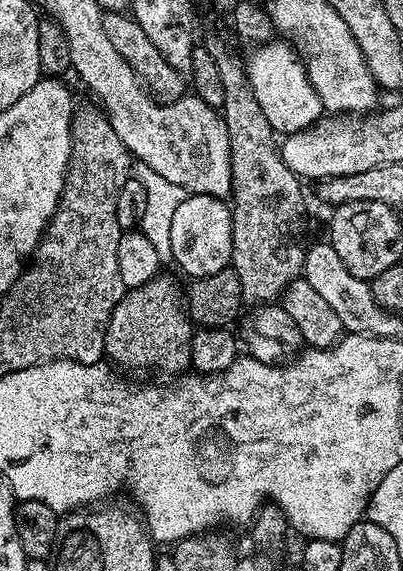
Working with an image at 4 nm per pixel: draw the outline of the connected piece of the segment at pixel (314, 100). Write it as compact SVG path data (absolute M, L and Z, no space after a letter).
M271 40L257 45L253 50L256 51L246 58L248 79L273 131L287 136L297 134L299 130L306 130L319 122L325 113L324 105L318 92L314 92L308 74L304 71L304 63L300 61L300 55L295 49L287 41Z

